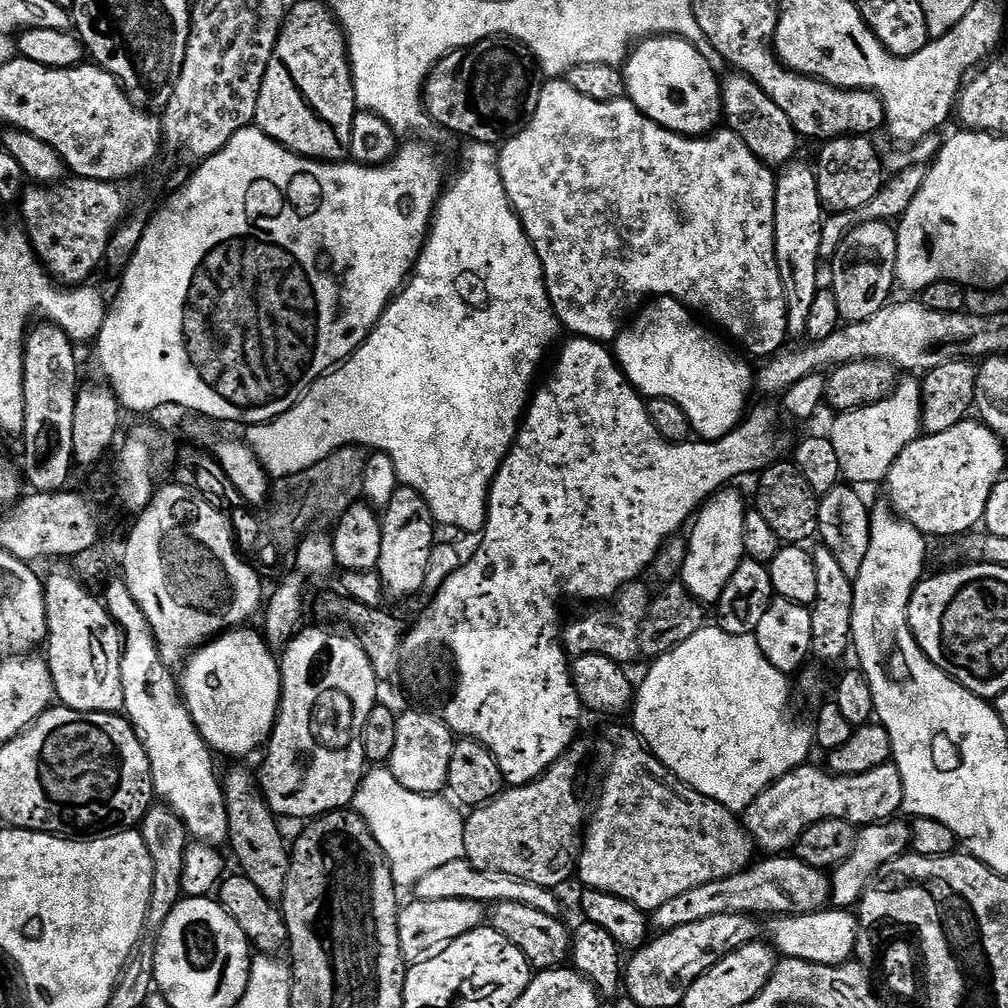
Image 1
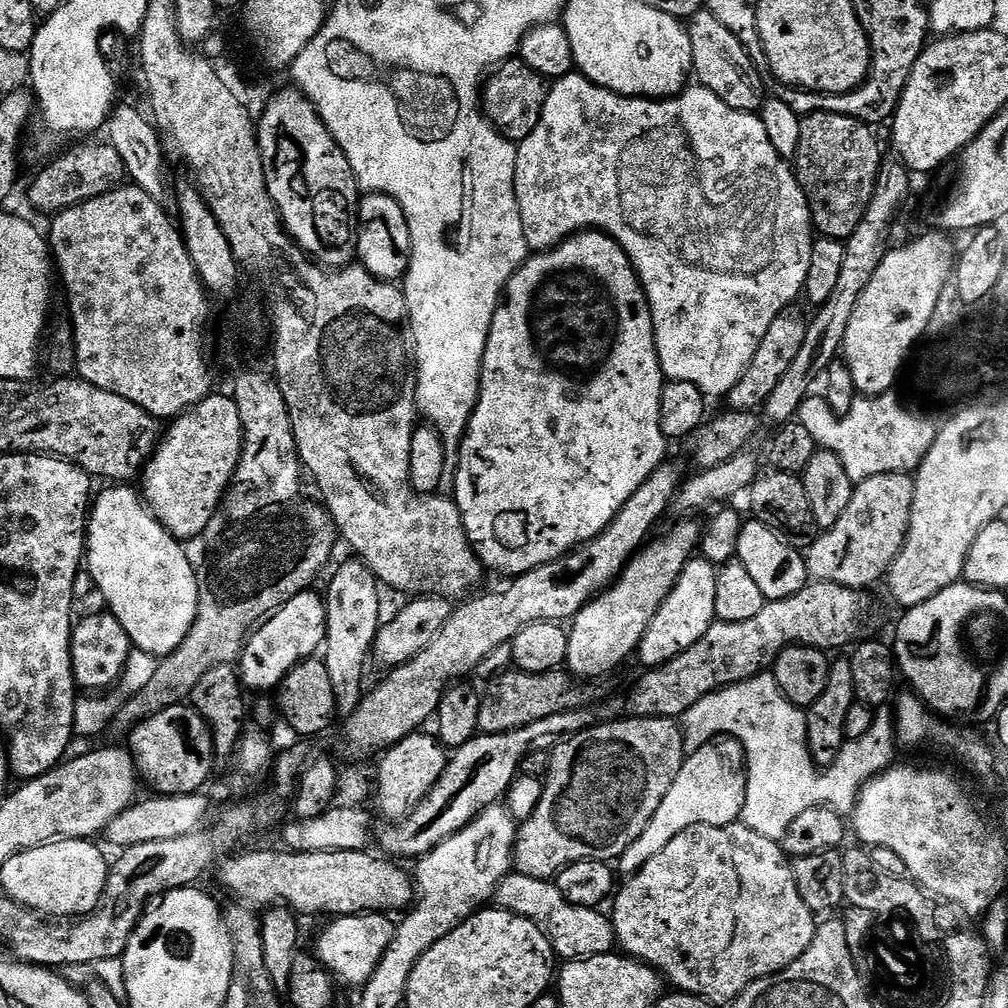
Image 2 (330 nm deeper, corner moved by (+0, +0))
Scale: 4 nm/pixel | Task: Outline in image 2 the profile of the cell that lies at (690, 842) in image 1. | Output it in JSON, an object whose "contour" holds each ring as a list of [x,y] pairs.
{"contour":[[[743,822],[726,826],[706,826],[705,824],[690,826],[690,830],[682,830],[682,834],[678,834],[678,838],[674,838],[674,842],[670,842],[662,850],[658,850],[658,854],[654,854],[654,858],[650,858],[650,862],[646,862],[639,872],[629,875],[625,880],[628,881],[625,882],[624,889],[622,889],[622,884],[619,891],[615,893],[616,905],[613,906],[612,912],[610,911],[612,928],[616,931],[617,945],[631,959],[639,960],[656,969],[673,989],[688,992],[691,996],[700,996],[712,1006],[716,1006],[716,1004],[731,1005],[732,1001],[737,999],[741,992],[748,989],[755,980],[772,976],[775,972],[780,972],[786,966],[790,966],[806,951],[810,942],[814,942],[818,920],[808,909],[806,902],[802,902],[802,894],[798,894],[796,869],[793,861],[777,841],[750,830]]]}

